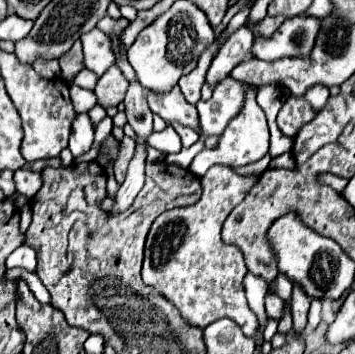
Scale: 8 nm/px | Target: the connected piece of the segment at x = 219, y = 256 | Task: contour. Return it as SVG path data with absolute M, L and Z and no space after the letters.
M216 164L202 178L202 198L192 206L166 210L158 216L148 232L144 249L142 280L166 296L182 314L182 318L198 328L220 318L232 318L242 326L246 336L252 336L258 320L250 310L242 278L246 264L236 246L224 244L220 238L226 216L246 198L260 174L240 176L234 168Z

